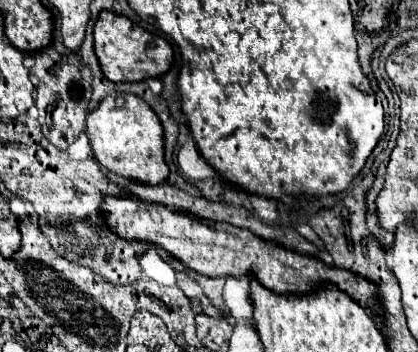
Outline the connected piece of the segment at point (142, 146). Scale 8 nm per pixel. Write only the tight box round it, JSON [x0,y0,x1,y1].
[87,94,169,186]

